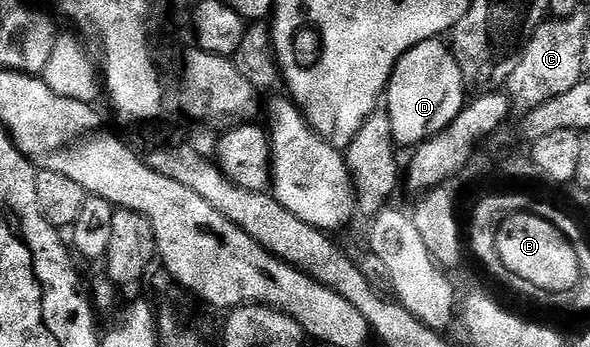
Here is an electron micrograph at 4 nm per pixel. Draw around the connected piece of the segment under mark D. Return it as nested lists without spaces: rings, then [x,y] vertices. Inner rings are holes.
[[[442,40],[426,41],[410,49],[396,63],[385,94],[385,111],[393,123],[396,146],[418,147],[449,127],[449,123],[457,119],[464,107],[463,93],[465,94],[465,86],[461,67],[455,54]]]

